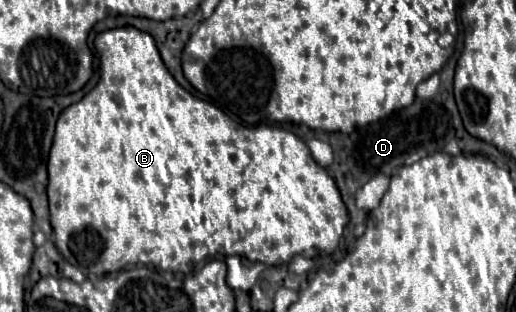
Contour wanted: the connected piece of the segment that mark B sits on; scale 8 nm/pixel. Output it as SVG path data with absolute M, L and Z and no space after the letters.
M135 27L107 29L95 37L95 45L97 45L97 51L101 53L99 83L81 101L61 111L55 127L53 145L49 151L49 163L47 163L47 171L49 171L47 197L49 197L51 227L55 231L55 245L71 265L79 267L87 277L91 275L99 277L137 263L143 263L143 265L153 263L155 267L161 267L173 273L189 273L189 271L195 271L203 261L213 257L223 259L229 255L239 255L249 261L261 261L265 265L283 265L283 263L289 263L291 257L295 255L315 257L319 253L333 253L337 249L343 229L349 221L347 207L339 195L335 181L327 175L327 171L321 165L317 165L307 145L295 133L285 131L281 127L269 127L269 125L255 125L255 127L239 125L229 115L225 115L219 107L185 91L167 71L155 47L153 37L145 31L139 31Z

